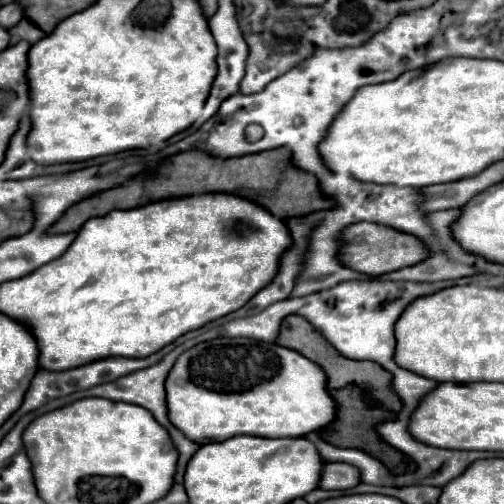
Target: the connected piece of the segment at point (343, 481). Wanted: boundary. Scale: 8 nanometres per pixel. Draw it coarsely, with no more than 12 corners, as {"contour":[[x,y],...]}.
{"contour":[[328,462],[322,490],[350,490],[360,484],[360,470]]}

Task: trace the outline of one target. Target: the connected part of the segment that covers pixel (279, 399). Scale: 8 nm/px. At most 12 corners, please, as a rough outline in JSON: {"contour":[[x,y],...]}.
{"contour":[[216,338],[166,378],[196,444],[300,438],[336,418],[296,350]]}

